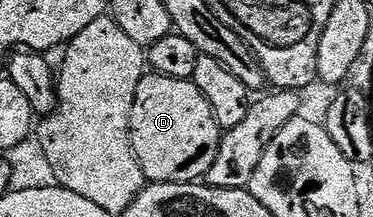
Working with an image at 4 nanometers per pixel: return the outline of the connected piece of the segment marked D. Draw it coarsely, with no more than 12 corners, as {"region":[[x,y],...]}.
{"region":[[149,72],[128,120],[145,182],[207,178],[222,130],[192,80]]}

